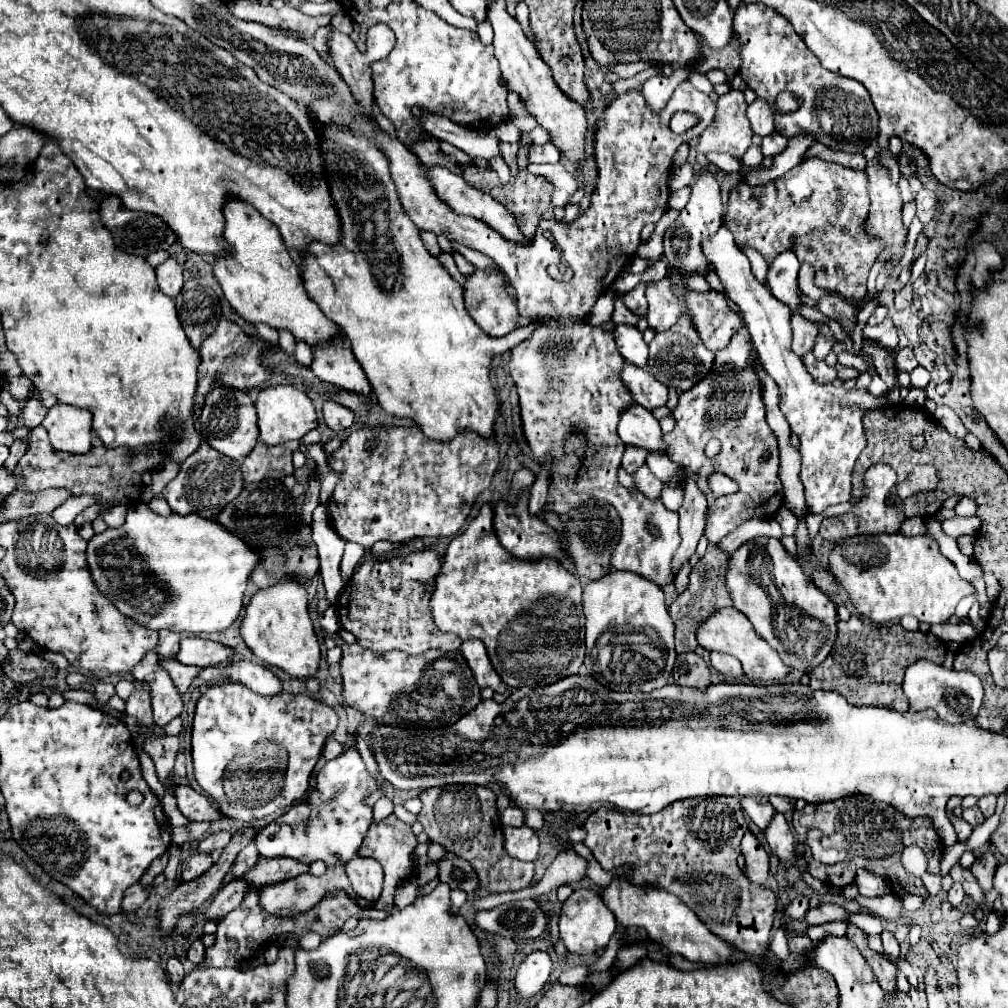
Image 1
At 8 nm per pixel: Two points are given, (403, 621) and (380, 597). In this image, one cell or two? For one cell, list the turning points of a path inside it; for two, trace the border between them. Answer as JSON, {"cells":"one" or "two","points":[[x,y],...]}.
{"cells":"one","points":[[399,603]]}

